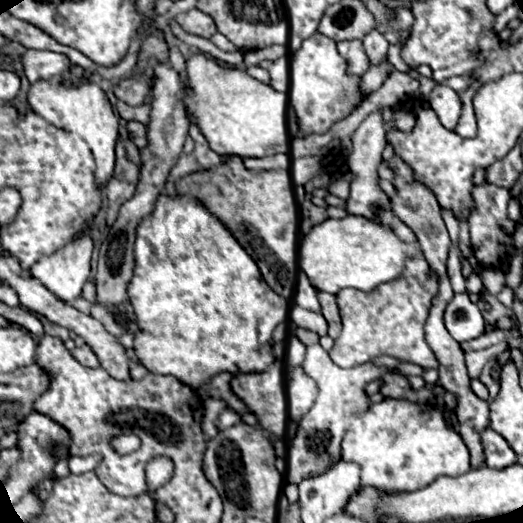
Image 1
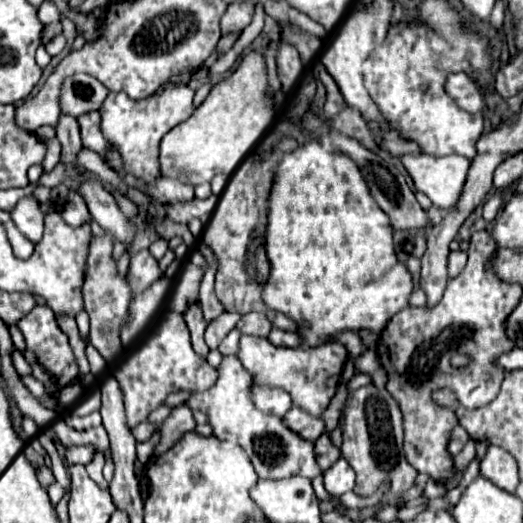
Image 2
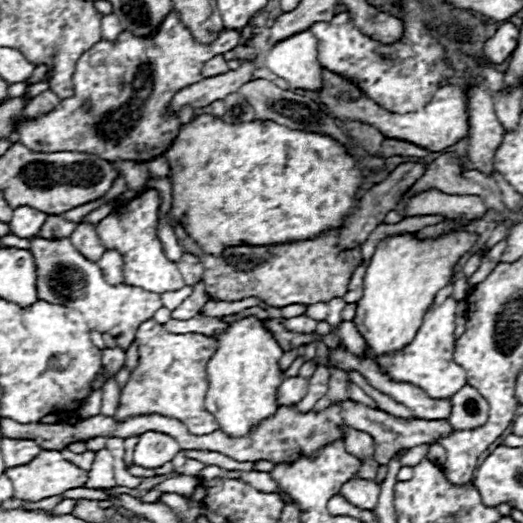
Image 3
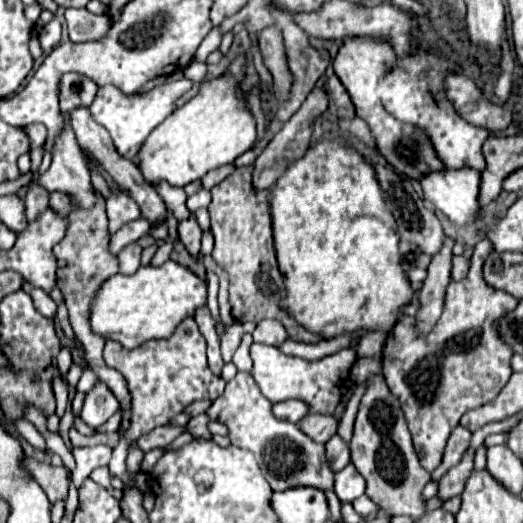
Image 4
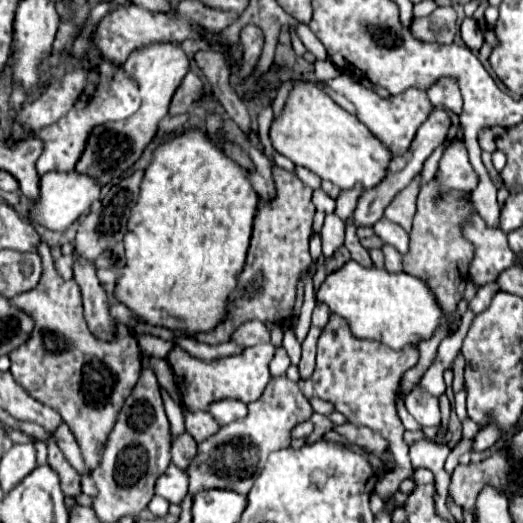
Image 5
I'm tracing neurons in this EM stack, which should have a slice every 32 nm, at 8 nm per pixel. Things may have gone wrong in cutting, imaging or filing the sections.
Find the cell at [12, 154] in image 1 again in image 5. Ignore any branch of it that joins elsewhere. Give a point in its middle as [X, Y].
[110, 95]

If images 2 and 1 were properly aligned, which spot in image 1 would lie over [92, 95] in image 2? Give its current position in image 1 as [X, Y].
[336, 28]

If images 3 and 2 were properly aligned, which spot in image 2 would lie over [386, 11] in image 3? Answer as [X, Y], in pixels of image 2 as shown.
[474, 83]

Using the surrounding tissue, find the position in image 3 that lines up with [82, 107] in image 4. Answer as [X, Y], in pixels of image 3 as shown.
[449, 405]

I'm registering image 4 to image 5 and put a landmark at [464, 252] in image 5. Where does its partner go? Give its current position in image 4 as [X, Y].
[58, 252]

